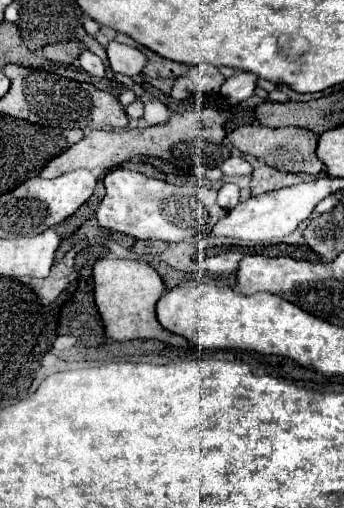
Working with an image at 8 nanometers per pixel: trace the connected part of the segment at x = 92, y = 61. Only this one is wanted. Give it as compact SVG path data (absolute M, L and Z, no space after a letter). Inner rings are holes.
M84 48L84 52L78 56L78 62L80 62L80 68L86 70L88 74L92 74L92 76L100 76L102 78L106 74L106 68L104 68L102 60L94 52L90 52L88 48Z

